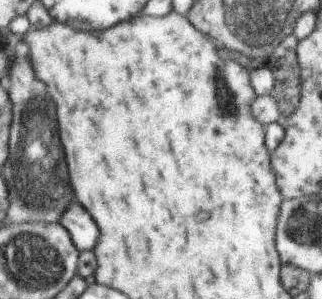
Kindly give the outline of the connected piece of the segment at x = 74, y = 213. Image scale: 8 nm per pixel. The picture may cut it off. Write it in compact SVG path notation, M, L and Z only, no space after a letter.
M72 202L64 210L60 221L58 222L71 236L71 240L80 251L90 250L96 245L98 229L90 215L78 205Z

